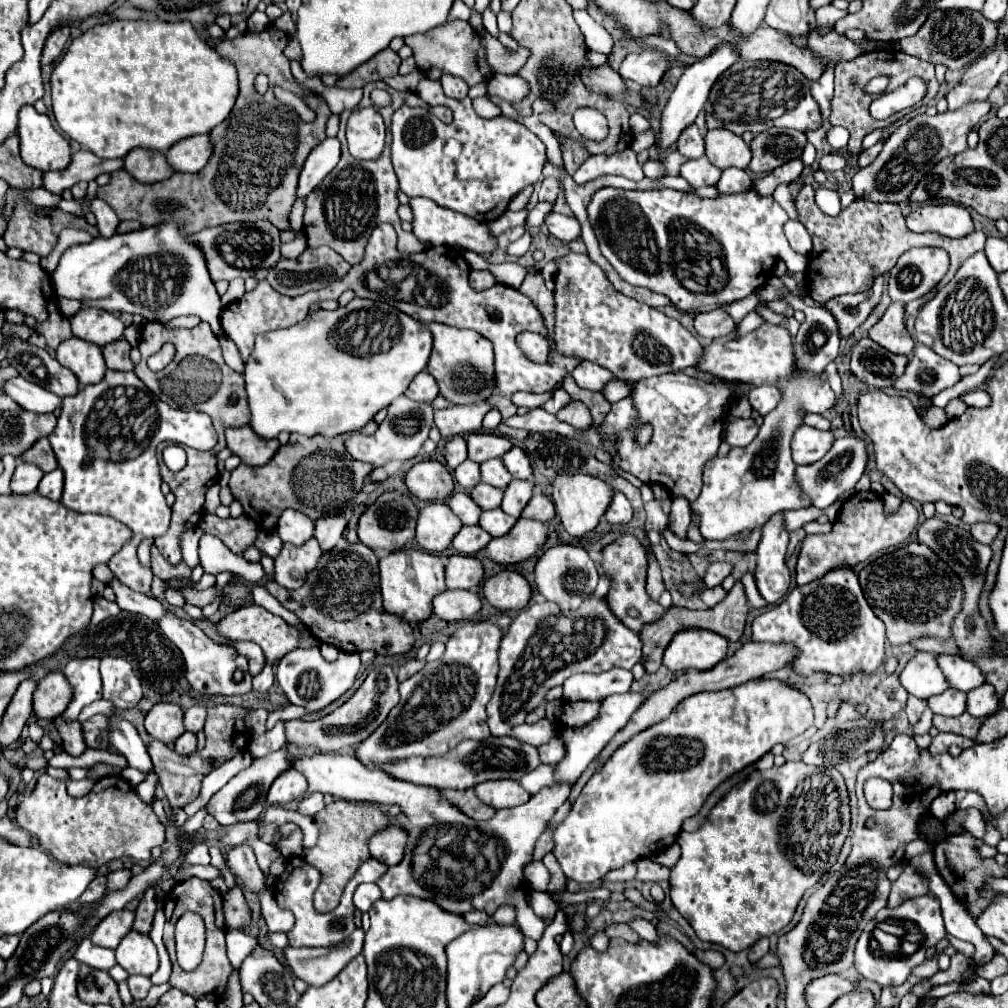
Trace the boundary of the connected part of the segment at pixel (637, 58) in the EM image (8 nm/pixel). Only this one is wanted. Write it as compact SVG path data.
M640 50L640 52L632 52L628 54L620 68L618 74L624 80L634 80L640 86L656 86L660 82L660 78L664 76L664 72L668 70L668 58L654 52L654 50Z

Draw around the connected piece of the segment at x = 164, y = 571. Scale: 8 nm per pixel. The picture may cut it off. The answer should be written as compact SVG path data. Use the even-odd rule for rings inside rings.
M152 546L152 572L154 572L154 576L158 576L162 580L168 580L172 576L182 576L186 580L190 576L190 570L184 562L180 562L178 566L172 566L168 560L162 558L162 554L158 552L156 546Z

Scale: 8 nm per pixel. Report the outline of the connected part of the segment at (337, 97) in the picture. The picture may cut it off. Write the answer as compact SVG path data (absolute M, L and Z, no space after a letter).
M290 60L290 70L294 74L294 78L298 78L304 86L308 86L310 90L318 92L332 114L342 114L344 110L350 110L350 108L356 108L358 102L362 100L362 90L342 90L342 88L326 88L320 78L308 78L304 74L304 70L300 68L300 62L298 60Z

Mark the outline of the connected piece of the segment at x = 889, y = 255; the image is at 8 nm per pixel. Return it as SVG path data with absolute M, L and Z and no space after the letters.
M804 186L796 196L796 206L800 212L800 222L806 226L810 236L814 238L814 248L808 258L808 286L812 290L812 300L824 304L830 298L842 296L842 294L856 294L868 288L872 284L874 268L878 268L880 274L886 274L902 256L906 250L914 246L938 246L944 248L950 254L950 260L954 266L962 264L970 254L984 248L986 234L984 232L972 232L964 238L952 240L944 238L934 232L916 234L908 230L904 216L900 212L898 204L874 204L868 200L854 200L848 208L844 208L838 216L824 214L816 202L814 202L814 188Z

